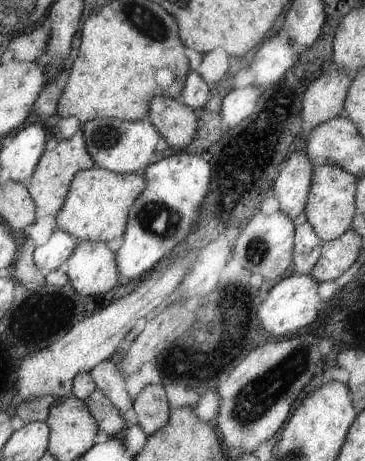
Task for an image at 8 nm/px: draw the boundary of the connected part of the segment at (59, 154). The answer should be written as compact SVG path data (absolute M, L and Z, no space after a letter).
M77 131L69 139L59 140L55 149L51 151L46 150L41 155L37 168L35 168L33 174L25 182L35 203L38 204L38 217L56 217L59 211L62 210L63 203L66 202L66 196L69 194L70 184L73 182L74 176L83 169L89 170L93 167L94 159L89 153L86 140L81 131Z

